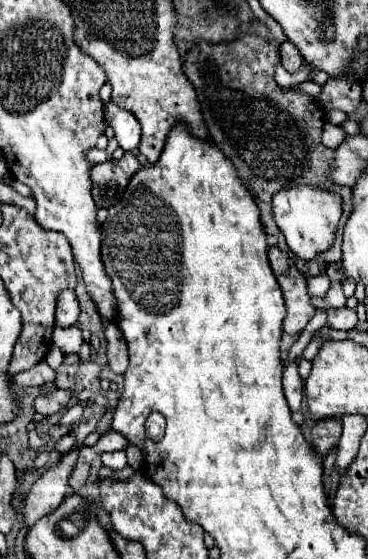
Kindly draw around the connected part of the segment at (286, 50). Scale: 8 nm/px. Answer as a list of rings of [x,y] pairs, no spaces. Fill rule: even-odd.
[[[284,42],[280,44],[280,58],[282,58],[282,66],[288,72],[296,72],[302,66],[302,54],[298,52],[298,48],[292,42]]]

